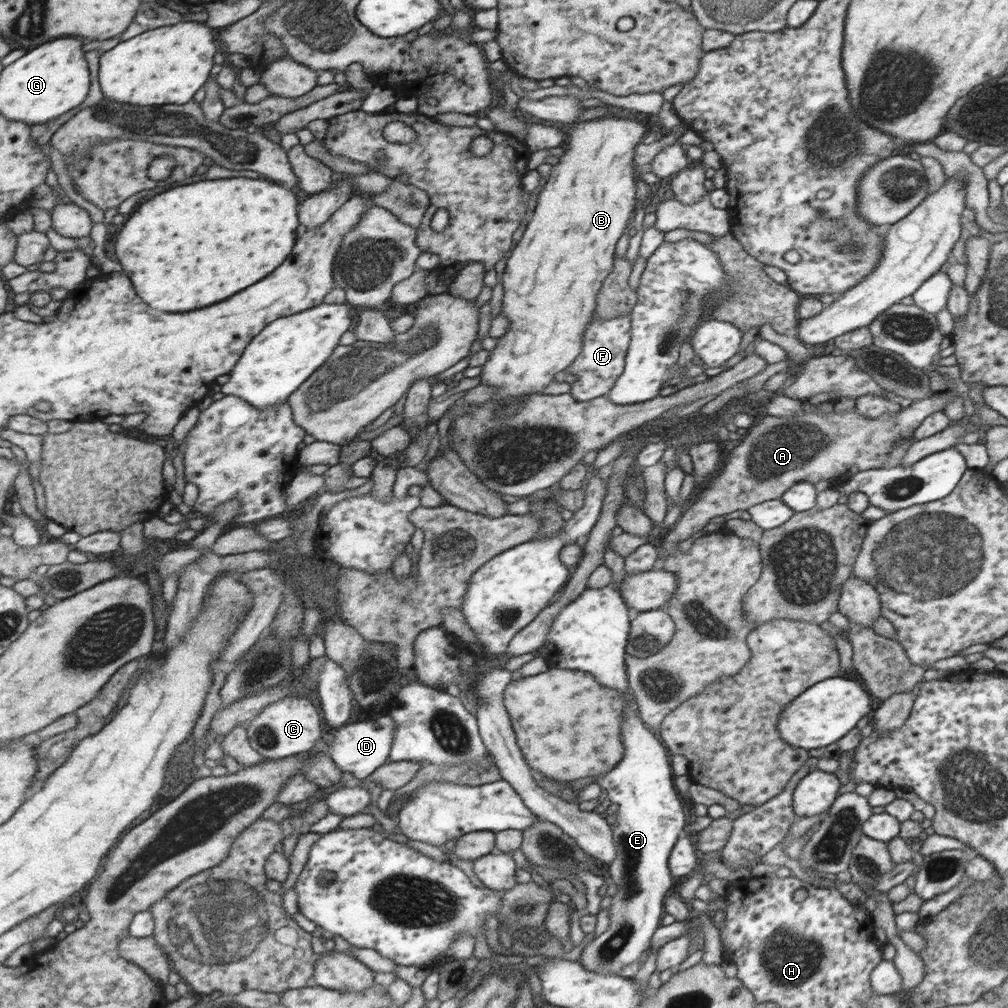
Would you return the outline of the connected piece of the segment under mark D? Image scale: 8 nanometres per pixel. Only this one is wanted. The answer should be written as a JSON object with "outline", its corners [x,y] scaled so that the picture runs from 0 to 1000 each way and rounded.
{"outline":[[[378,709],[369,715],[355,715],[342,719],[332,726],[332,731],[323,743],[326,750],[341,764],[348,773],[358,774],[375,760],[385,756],[387,740],[391,729],[391,718],[386,709]]]}

